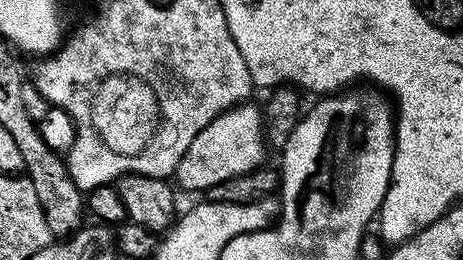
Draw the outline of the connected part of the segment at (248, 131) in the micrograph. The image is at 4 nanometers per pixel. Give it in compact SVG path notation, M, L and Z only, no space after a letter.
M251 105L230 107L224 114L205 124L197 136L193 136L193 144L189 144L179 167L173 171L174 177L179 177L179 182L185 189L205 192L210 186L221 184L233 176L247 174L264 165L263 110Z

